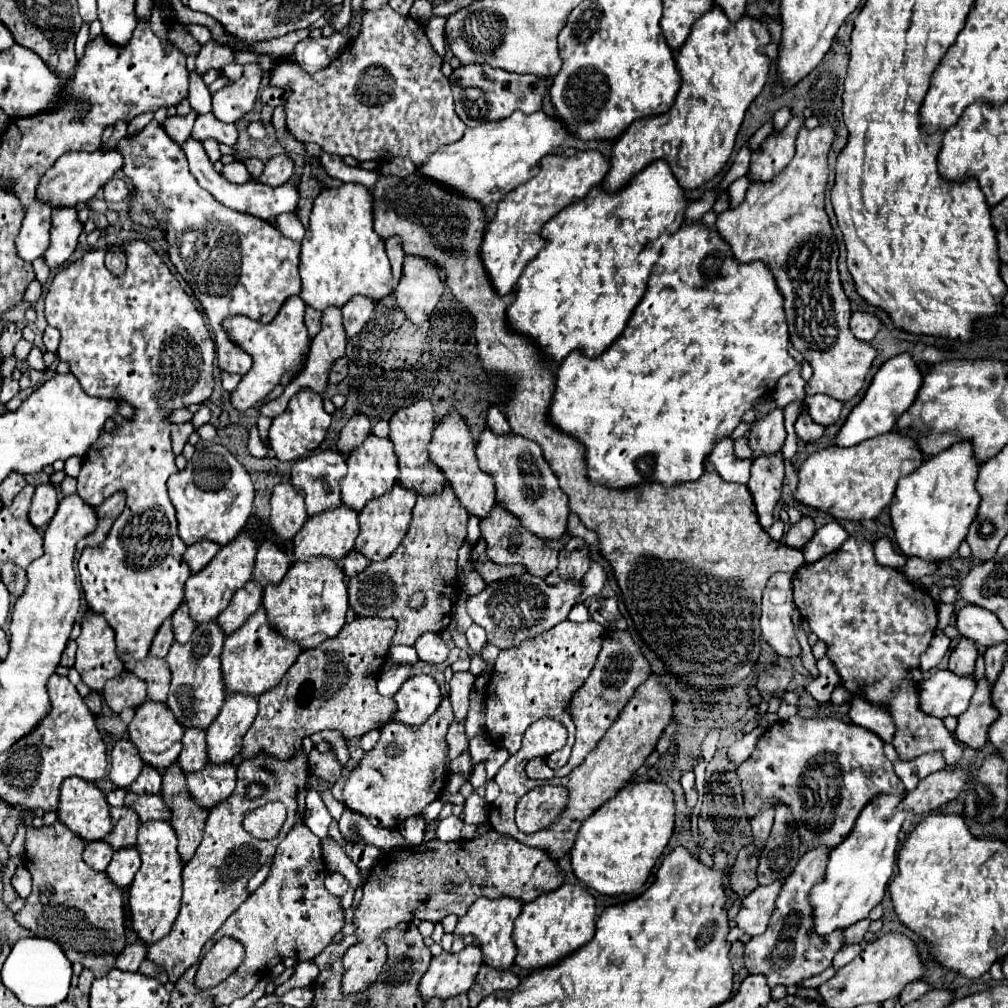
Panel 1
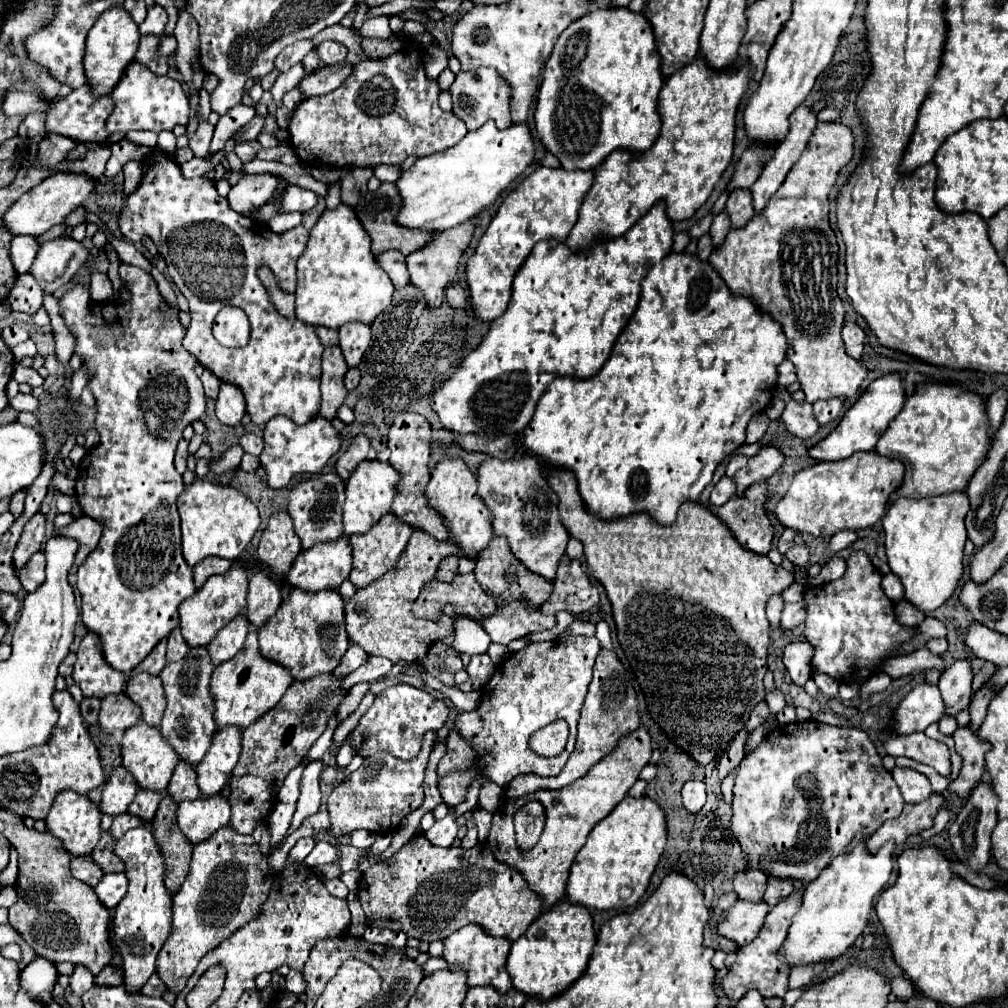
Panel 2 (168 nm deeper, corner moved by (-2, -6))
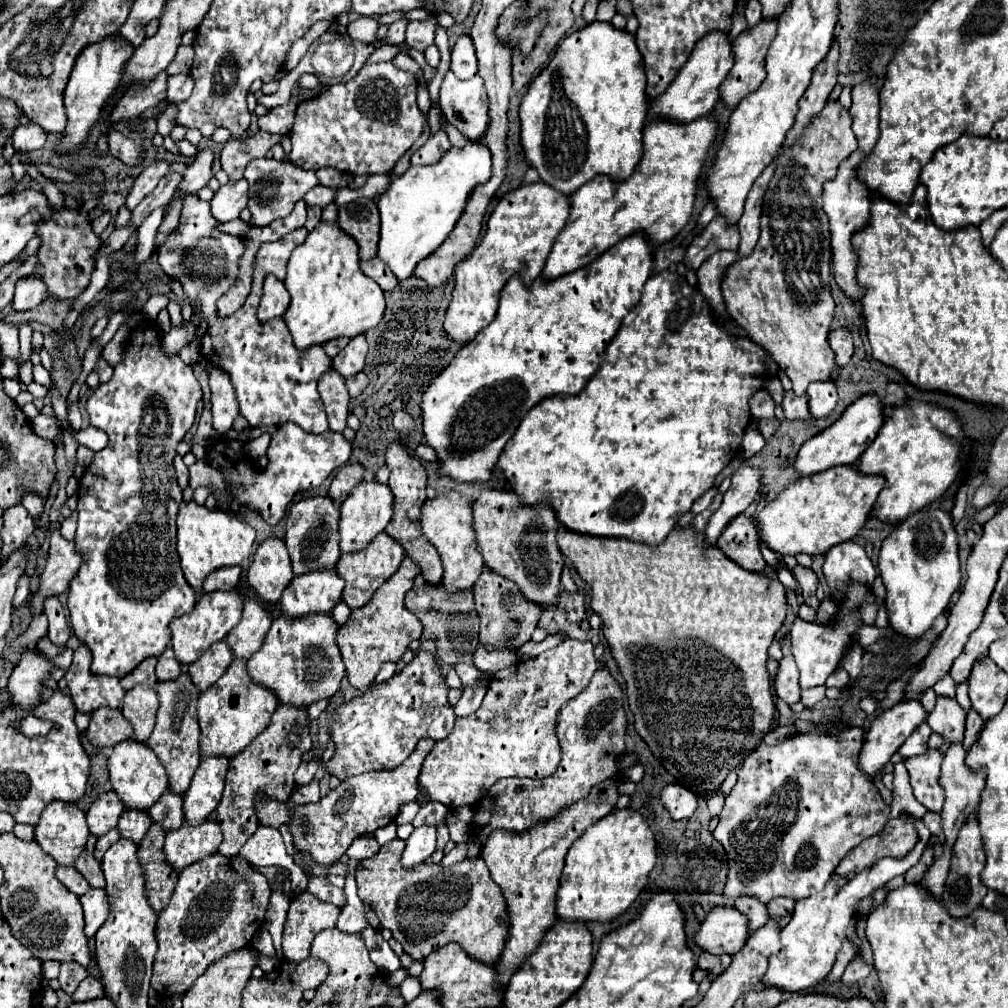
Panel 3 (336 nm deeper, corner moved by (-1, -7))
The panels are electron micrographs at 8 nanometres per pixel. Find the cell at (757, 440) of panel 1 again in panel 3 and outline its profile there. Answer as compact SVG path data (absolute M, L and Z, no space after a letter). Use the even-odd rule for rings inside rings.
M740 467L732 473L732 485L724 493L722 505L712 513L708 527L706 527L706 545L716 545L720 533L726 525L746 511L746 507L756 499L760 491L760 469L754 467Z

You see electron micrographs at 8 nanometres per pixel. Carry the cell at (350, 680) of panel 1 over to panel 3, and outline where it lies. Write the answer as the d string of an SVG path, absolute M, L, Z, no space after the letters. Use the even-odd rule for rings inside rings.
M280 705L270 725L244 749L238 753L226 773L226 787L222 801L216 809L216 821L222 829L222 843L218 847L218 853L224 857L234 857L240 847L252 837L252 833L258 829L258 819L254 813L254 795L256 791L270 791L274 799L288 801L296 783L294 783L294 771L300 765L300 759L306 751L312 749L312 737L310 737L310 723L306 717L306 709L296 709L290 705Z

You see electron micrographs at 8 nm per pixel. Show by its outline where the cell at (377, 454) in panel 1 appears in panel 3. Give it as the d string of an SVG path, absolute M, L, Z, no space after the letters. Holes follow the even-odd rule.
M362 481L352 489L348 499L340 505L340 551L356 553L366 549L372 539L382 533L392 517L392 493L388 485L380 485L376 481Z

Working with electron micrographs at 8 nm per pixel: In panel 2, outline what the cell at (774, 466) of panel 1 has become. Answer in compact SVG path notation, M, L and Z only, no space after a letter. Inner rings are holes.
M767 482L753 484L745 496L733 496L717 508L717 516L731 528L735 538L751 552L767 554L773 542L773 524L765 512Z

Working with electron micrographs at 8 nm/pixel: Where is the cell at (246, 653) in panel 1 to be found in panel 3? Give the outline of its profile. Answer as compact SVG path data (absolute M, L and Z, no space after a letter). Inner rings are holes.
M232 661L226 673L200 695L198 701L198 725L200 725L200 757L236 757L240 749L246 749L254 737L268 727L272 713L276 711L276 695L266 687L250 681L246 661Z

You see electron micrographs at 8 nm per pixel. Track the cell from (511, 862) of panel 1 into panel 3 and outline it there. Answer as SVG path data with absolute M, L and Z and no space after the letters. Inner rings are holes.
M394 839L380 847L380 851L364 859L356 865L356 885L358 885L358 897L362 899L366 907L366 917L372 923L374 929L390 929L394 939L402 943L404 953L412 953L414 961L424 961L432 951L448 945L458 943L470 957L474 957L480 963L492 965L498 961L504 941L508 935L508 913L504 905L504 897L500 893L500 887L492 881L488 867L480 857L476 859L464 859L462 863L456 863L452 867L440 867L440 865L416 865L412 869L402 869L400 857L404 851L404 841Z

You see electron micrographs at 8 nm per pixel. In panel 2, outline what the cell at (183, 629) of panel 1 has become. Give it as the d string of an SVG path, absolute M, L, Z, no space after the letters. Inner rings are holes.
M175 628L167 638L167 662L179 662L181 658L185 658L187 652L189 652L189 646L185 644L181 630Z

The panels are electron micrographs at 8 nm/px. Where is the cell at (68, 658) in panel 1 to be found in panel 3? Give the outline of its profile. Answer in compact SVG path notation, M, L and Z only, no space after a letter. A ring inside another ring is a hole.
M64 649L58 657L52 657L52 661L56 661L56 669L52 671L52 677L58 681L64 677L64 673L68 671L68 667L72 663L72 649Z

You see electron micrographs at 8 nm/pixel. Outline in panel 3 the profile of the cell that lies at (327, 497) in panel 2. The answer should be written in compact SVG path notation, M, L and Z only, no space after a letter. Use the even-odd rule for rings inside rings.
M310 497L298 501L290 507L290 515L286 519L286 549L292 561L294 575L304 575L316 569L334 569L340 557L338 549L338 507L330 497Z

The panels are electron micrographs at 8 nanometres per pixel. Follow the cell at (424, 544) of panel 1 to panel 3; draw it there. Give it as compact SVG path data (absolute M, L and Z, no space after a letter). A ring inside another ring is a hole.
M406 557L400 569L388 579L388 583L384 583L374 593L372 601L360 609L354 609L350 613L348 623L338 631L336 645L340 649L342 661L346 665L346 677L352 687L362 689L372 685L384 661L398 661L402 653L408 649L408 643L420 639L420 621L404 607L404 595L408 589L412 589L414 577L418 573L420 569L412 565L410 557Z

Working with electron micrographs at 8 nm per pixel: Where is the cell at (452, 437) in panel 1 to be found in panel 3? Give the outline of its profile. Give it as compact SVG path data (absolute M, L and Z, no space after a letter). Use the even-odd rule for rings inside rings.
M454 491L448 497L440 495L426 501L422 507L422 533L428 539L428 543L432 543L440 553L442 567L444 567L444 575L442 575L444 589L452 593L472 589L484 569L484 561L474 543L470 501L466 497L460 497Z

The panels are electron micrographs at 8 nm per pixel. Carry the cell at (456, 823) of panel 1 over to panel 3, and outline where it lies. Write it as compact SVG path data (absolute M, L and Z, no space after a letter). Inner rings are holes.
M418 827L406 839L406 847L402 853L404 869L410 869L424 859L428 859L436 851L436 827Z

